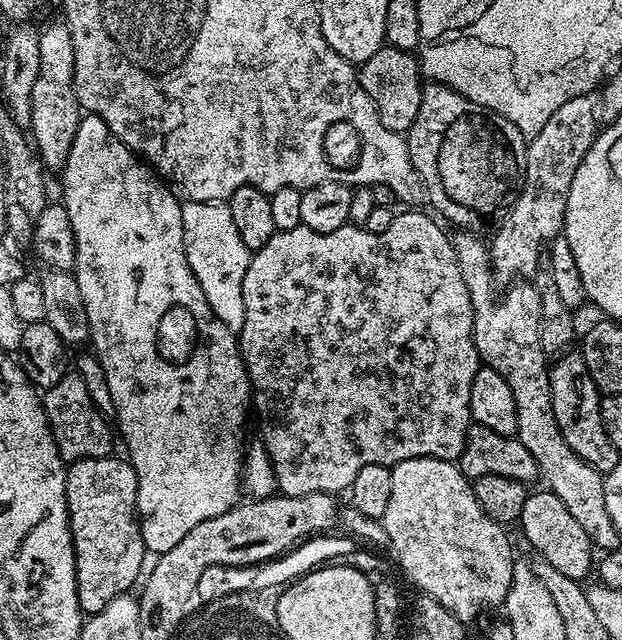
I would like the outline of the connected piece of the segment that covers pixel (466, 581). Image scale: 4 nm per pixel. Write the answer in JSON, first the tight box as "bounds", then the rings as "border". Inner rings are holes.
{"bounds":[382,457,512,623],"border":[[[437,457],[406,459],[391,466],[391,470],[394,483],[382,524],[388,545],[396,552],[396,561],[404,568],[405,575],[421,589],[421,594],[438,599],[446,611],[458,615],[465,623],[472,623],[483,609],[499,610],[512,582],[512,545],[504,534],[505,526],[482,511],[473,482],[464,476],[459,464]]]}

